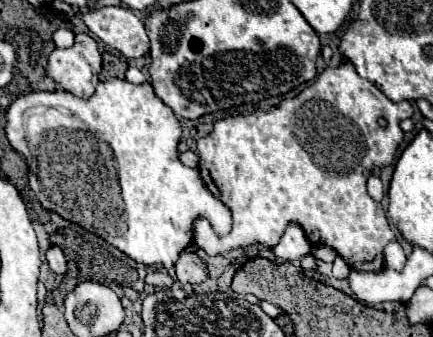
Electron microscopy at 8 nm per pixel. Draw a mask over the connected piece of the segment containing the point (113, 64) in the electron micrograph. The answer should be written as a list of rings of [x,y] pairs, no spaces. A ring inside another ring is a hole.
[[[106,55],[106,75],[100,75],[100,79],[102,79],[102,81],[114,79],[114,77],[124,79],[126,69],[128,69],[128,63],[126,63],[122,57],[114,57],[114,59],[112,59],[112,55]]]

